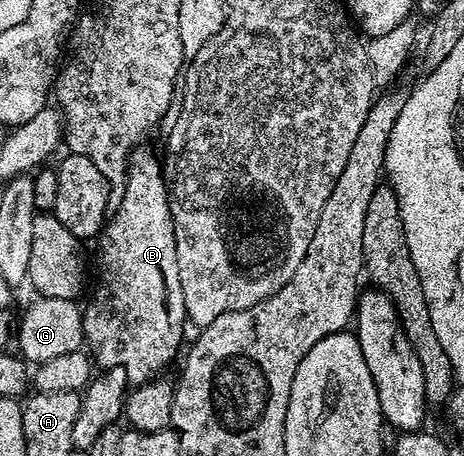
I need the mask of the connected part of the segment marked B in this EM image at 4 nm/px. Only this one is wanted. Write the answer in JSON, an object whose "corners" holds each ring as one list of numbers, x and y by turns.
{"corners":[[139,147,130,154,130,170,126,172,126,186,120,194,122,201,113,210,112,216,107,220,100,236,97,238,98,244,98,286,94,289,94,294,90,297,90,302,84,305,82,315,82,331,84,341,87,346,94,345,92,357,103,370,123,369,126,372,126,380,131,386,137,387,145,384,146,381,155,380,174,361,174,356,178,353,178,348,182,345,182,332,188,329,188,318,184,307,184,291,180,291,180,267,176,263,176,239,174,238,174,220,170,210,170,191,167,178,164,176,164,165,152,150,147,147]]}

